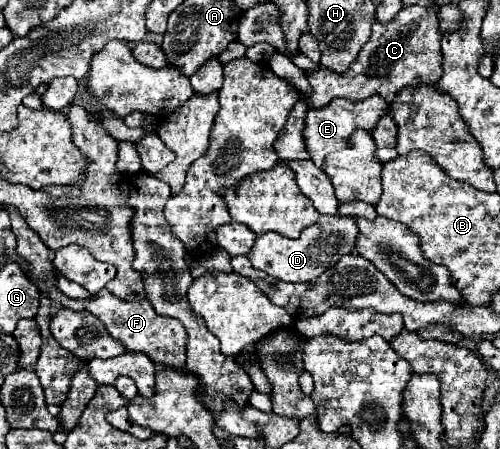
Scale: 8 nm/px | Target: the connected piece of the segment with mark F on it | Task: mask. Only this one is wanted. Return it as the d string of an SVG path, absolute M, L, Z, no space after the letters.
M35 282L41 290L47 290L51 294L51 298L55 302L61 302L63 306L67 308L73 308L73 310L89 310L91 314L99 316L107 330L125 344L125 348L129 352L145 352L153 362L157 364L167 364L167 366L183 366L185 362L185 332L183 332L183 326L175 320L175 318L169 318L169 316L159 316L151 304L147 300L143 302L123 302L119 300L117 296L113 296L109 290L101 290L95 300L83 300L83 302L75 302L75 300L69 300L65 298L57 288L47 288L45 284L39 284Z

